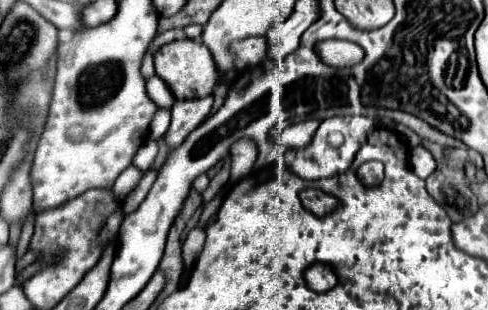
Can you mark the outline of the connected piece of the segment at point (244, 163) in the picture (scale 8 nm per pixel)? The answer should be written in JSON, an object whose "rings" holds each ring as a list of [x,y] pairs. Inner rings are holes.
{"rings":[[[239,140],[231,148],[231,184],[245,178],[257,160],[257,144],[253,140]]]}

